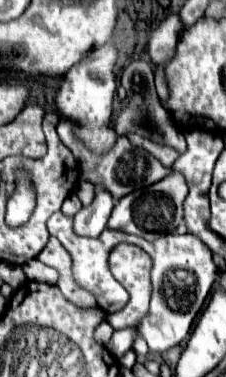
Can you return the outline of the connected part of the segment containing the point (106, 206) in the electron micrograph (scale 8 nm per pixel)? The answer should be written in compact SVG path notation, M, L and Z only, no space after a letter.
M95 185L93 203L83 207L75 215L75 223L73 223L75 233L83 237L99 237L101 231L107 227L107 219L111 215L113 205L115 205L113 195L107 189L101 189L99 185Z

